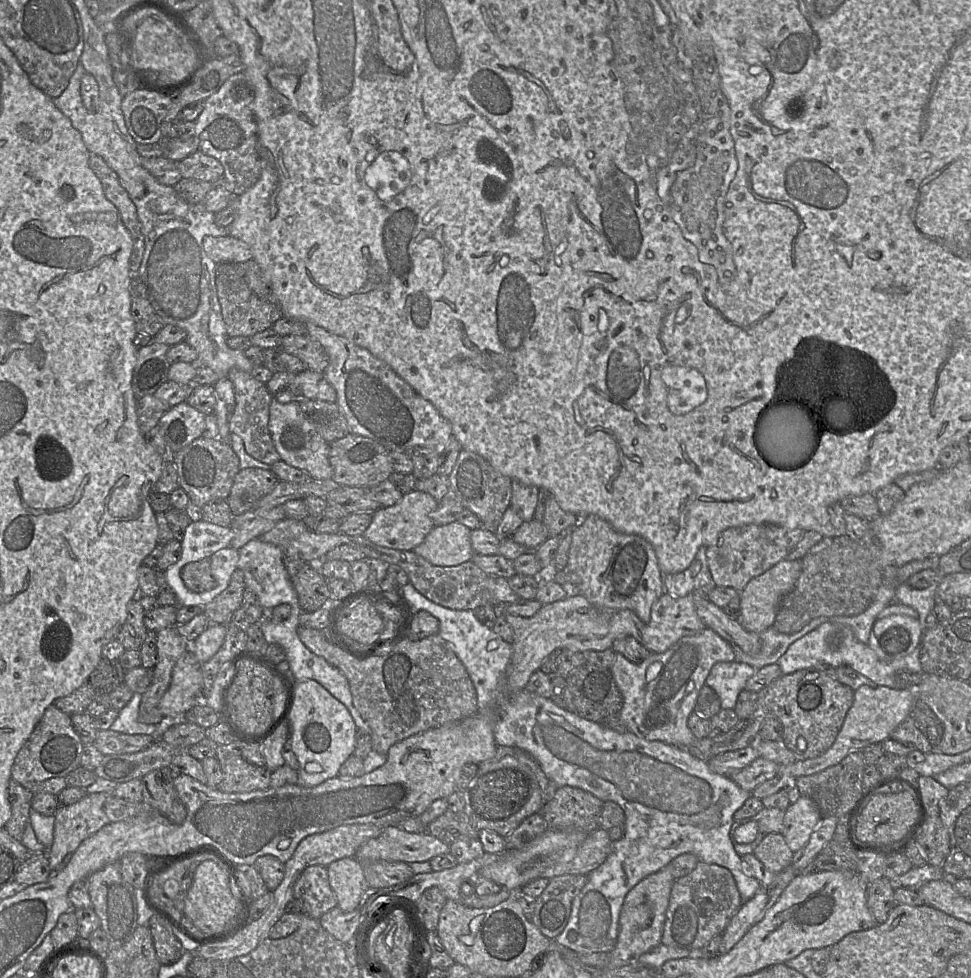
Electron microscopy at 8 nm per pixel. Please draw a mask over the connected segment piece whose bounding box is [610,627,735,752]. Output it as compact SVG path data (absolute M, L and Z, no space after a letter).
M707 627L698 634L681 638L663 653L651 653L640 664L616 653L610 670L623 697L621 722L638 737L662 741L688 752L698 740L688 727L688 718L694 712L699 692L714 664L734 660L733 645Z

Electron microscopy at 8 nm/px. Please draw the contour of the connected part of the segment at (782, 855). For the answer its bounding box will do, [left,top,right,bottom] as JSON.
[753,833,794,874]

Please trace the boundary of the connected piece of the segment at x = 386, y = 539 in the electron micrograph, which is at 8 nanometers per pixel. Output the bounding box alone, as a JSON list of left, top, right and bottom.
[363,490,439,550]

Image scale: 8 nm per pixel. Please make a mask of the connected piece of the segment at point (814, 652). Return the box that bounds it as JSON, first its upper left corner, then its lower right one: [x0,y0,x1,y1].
[777,620,922,688]

